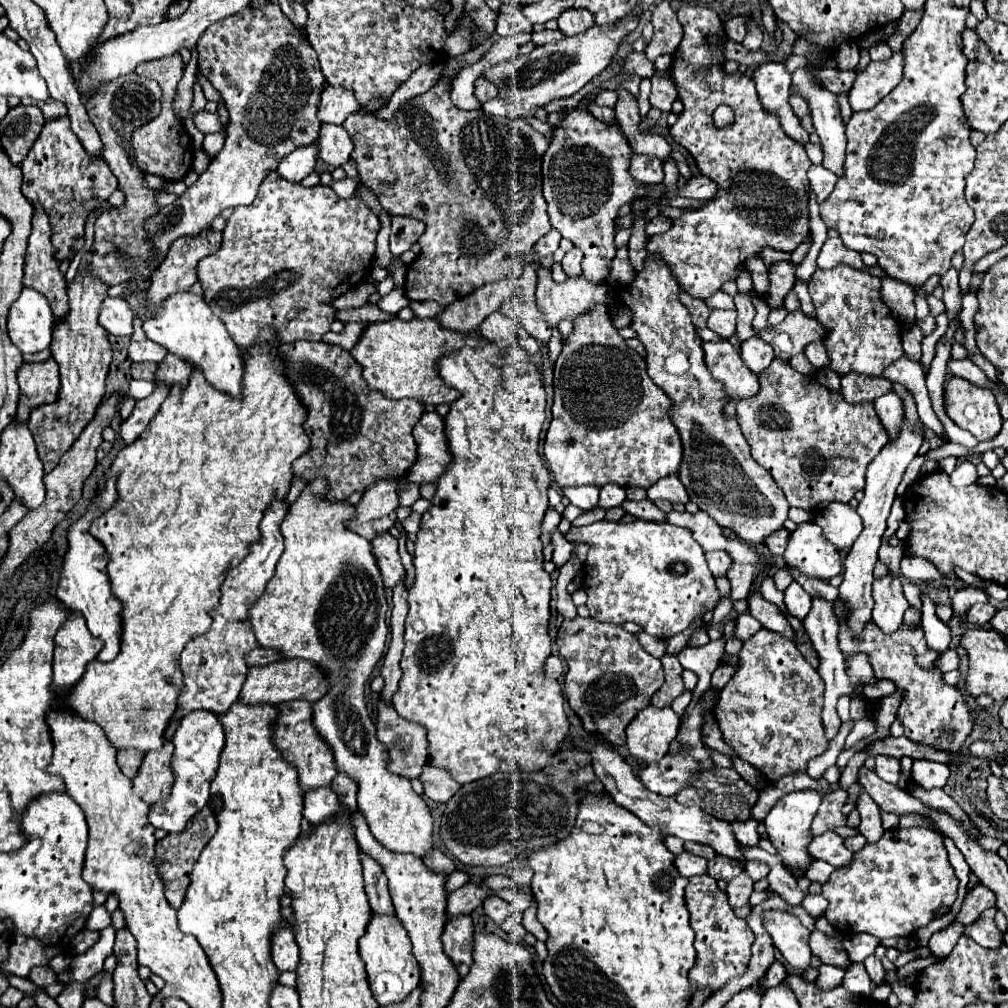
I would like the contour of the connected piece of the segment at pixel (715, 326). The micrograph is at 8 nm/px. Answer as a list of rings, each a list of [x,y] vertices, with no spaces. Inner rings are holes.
[[[713,310],[707,320],[707,328],[717,332],[721,338],[729,338],[735,332],[735,318],[735,310]]]

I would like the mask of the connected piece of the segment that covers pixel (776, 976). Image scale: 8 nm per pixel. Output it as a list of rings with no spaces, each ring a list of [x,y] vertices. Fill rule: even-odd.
[[[775,960],[775,962],[769,966],[769,970],[767,970],[767,976],[765,976],[763,988],[777,986],[777,984],[781,984],[785,978],[787,978],[787,970],[785,970],[785,966],[783,966],[781,962],[777,962],[777,960]]]

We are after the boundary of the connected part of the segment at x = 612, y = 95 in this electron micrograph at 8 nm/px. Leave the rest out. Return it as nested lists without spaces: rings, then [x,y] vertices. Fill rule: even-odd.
[[[603,90],[601,94],[597,94],[597,98],[595,98],[595,104],[613,108],[613,106],[617,104],[617,92],[615,92],[615,90]]]

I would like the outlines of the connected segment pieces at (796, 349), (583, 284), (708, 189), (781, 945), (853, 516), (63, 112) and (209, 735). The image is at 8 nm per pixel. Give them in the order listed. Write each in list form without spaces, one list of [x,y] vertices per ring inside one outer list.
[[[795,310],[789,312],[777,328],[769,326],[757,336],[761,336],[767,344],[773,346],[777,358],[789,362],[793,356],[803,352],[805,344],[821,340],[825,336],[825,328],[815,322],[815,318],[809,318],[805,312]]]
[[[541,268],[537,272],[537,310],[543,314],[543,320],[549,324],[549,328],[557,328],[557,324],[563,320],[563,318],[569,318],[569,320],[577,320],[581,314],[585,314],[585,310],[589,310],[591,304],[611,304],[613,302],[613,292],[601,284],[591,284],[589,280],[585,280],[583,276],[579,278],[569,278],[567,282],[563,284],[557,284],[553,278],[551,278],[551,272]]]
[[[699,174],[699,176],[693,176],[685,186],[679,188],[679,196],[695,198],[695,200],[711,200],[717,194],[717,190],[719,186],[711,178]]]
[[[769,910],[765,912],[765,928],[773,938],[775,948],[781,950],[783,958],[799,970],[809,970],[811,950],[809,950],[809,930],[791,914]]]
[[[831,502],[827,508],[819,510],[815,514],[815,524],[823,528],[823,536],[837,550],[849,550],[863,530],[861,516],[849,504],[841,502]]]
[[[23,98],[21,104],[37,104],[45,116],[45,120],[55,120],[55,118],[65,118],[67,116],[67,108],[65,104],[57,102],[57,100],[47,100],[47,102],[35,102],[31,98]]]
[[[193,710],[193,714],[187,714],[181,724],[177,726],[173,734],[173,758],[171,758],[171,770],[175,776],[171,796],[163,802],[151,806],[149,810],[149,822],[155,828],[163,828],[165,832],[181,832],[189,818],[193,818],[211,798],[209,784],[217,774],[219,766],[219,754],[225,746],[223,726],[219,722],[219,716],[209,710]]]

